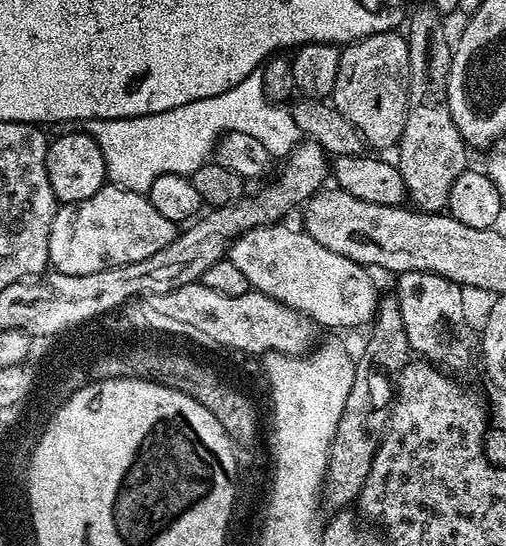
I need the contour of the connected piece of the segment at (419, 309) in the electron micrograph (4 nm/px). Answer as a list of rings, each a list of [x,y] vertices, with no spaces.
[[[405,270],[399,275],[396,282],[394,296],[402,308],[402,320],[406,324],[406,336],[408,345],[413,351],[416,350],[421,359],[431,362],[433,366],[445,371],[456,372],[452,370],[464,370],[472,362],[472,349],[475,351],[478,346],[477,339],[472,339],[472,334],[468,331],[468,322],[464,319],[464,306],[466,310],[466,298],[464,302],[465,291],[457,282],[446,280],[437,274],[422,272],[421,270]]]

